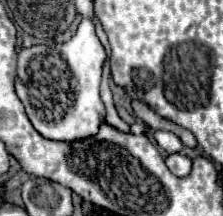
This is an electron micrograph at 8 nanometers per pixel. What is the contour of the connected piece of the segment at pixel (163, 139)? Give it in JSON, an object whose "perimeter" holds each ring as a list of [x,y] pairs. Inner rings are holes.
{"perimeter":[[[154,131],[154,139],[166,153],[180,153],[184,147],[182,141],[170,131]]]}

